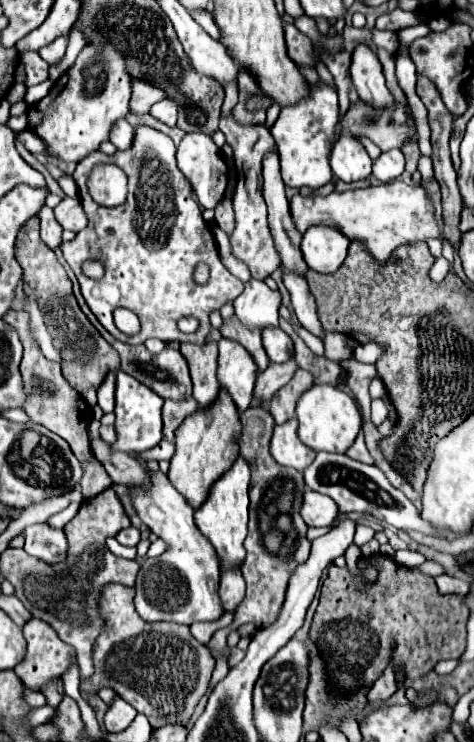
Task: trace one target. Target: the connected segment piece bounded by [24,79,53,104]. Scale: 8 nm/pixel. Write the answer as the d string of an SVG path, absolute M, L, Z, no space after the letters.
M46 80L38 85L32 86L27 89L24 100L28 104L33 104L35 102L40 101L48 92L52 89L53 83L50 80Z

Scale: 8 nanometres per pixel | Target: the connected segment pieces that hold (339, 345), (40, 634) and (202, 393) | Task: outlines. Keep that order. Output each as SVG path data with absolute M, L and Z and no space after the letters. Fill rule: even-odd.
M324 332L324 355L331 360L341 362L353 358L354 353L347 346L348 337L337 332ZM329 334L329 335L327 335Z
M32 618L32 620L28 620L28 622L24 624L24 638L26 638L26 642L28 642L26 658L14 668L14 672L16 672L18 678L24 682L24 686L30 688L30 690L40 690L40 688L42 688L44 684L48 684L50 680L62 678L62 676L68 672L72 658L76 658L74 648L72 648L70 644L62 642L62 640L58 638L56 630L54 630L50 624L38 620L38 618Z
M206 342L206 346L194 344L180 344L180 352L188 362L192 384L194 384L194 398L202 410L210 408L220 394L220 384L216 380L216 360L218 360L218 346L214 342Z

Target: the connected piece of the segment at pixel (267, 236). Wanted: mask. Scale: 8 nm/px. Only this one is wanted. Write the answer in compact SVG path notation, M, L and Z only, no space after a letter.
M232 112L220 118L220 130L224 132L226 142L234 150L234 166L238 172L238 184L236 184L234 198L232 198L234 212L236 212L236 228L230 234L232 254L250 268L252 278L264 280L276 268L280 268L280 254L274 246L274 238L268 228L266 204L262 198L262 156L270 148L274 148L274 138L264 124L240 124L236 122Z

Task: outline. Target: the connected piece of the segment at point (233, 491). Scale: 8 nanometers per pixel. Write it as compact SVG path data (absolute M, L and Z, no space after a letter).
M238 456L234 466L216 480L216 484L210 488L206 502L194 514L198 530L210 540L216 550L222 570L240 570L246 558L244 540L248 534L248 484L250 468L244 458Z

